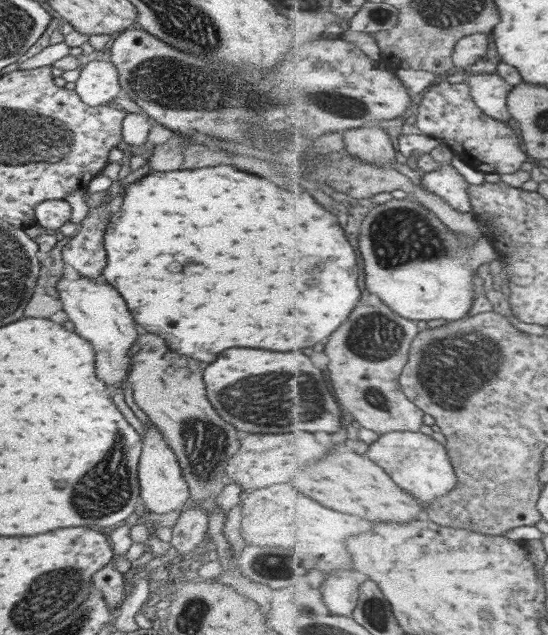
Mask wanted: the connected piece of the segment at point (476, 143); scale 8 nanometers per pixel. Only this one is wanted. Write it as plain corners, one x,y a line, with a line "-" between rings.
444,77
439,83
428,87
417,104
415,125
427,136
438,138
473,168
485,173
517,173
527,165
527,149
523,147
516,126
497,121
485,114
470,93
465,82
448,83

